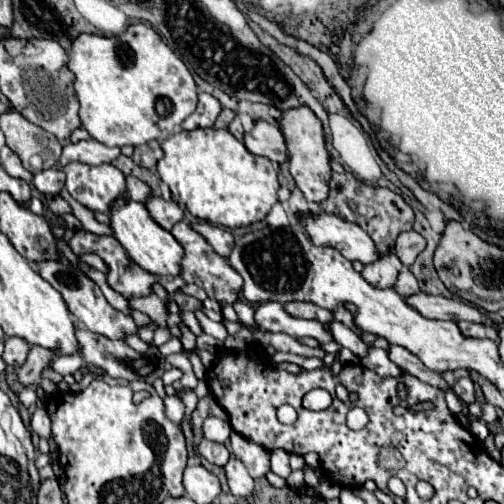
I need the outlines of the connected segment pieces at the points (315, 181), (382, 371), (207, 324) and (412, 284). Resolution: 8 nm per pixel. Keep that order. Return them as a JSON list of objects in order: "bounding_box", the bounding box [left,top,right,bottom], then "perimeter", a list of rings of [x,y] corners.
[{"bounding_box":[279,108,331,204],"perimeter":[[[293,108],[283,112],[283,118],[279,120],[281,132],[285,136],[287,152],[289,152],[289,172],[295,180],[297,188],[303,192],[307,202],[321,204],[329,196],[329,180],[331,180],[331,156],[325,146],[325,132],[321,120],[307,108]]]},{"bounding_box":[361,346,399,376],"perimeter":[[[369,346],[367,348],[367,356],[361,358],[361,366],[375,370],[379,376],[399,376],[399,368],[389,360],[387,352],[377,348],[377,346]]]},{"bounding_box":[195,312,227,342],"perimeter":[[[195,312],[195,314],[197,314],[197,318],[199,318],[201,326],[203,326],[203,332],[215,336],[215,338],[221,340],[221,342],[227,338],[227,330],[225,330],[225,326],[223,326],[221,322],[213,322],[213,320],[209,320],[203,312]]]},{"bounding_box":[395,272,419,296],"perimeter":[[[401,272],[397,282],[395,282],[395,290],[401,294],[401,296],[413,296],[413,294],[419,294],[419,284],[417,284],[417,278],[411,274],[411,272]]]}]

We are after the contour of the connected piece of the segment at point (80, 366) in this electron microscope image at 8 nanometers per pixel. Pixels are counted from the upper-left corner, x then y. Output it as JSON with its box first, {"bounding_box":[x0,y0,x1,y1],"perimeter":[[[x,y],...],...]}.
{"bounding_box":[49,354,105,378],"perimeter":[[[75,354],[75,356],[55,356],[55,358],[51,358],[49,368],[55,370],[55,372],[59,372],[61,376],[75,374],[77,370],[83,370],[85,374],[95,374],[99,378],[105,376],[103,368],[95,368],[93,364],[87,364],[79,354]]]}

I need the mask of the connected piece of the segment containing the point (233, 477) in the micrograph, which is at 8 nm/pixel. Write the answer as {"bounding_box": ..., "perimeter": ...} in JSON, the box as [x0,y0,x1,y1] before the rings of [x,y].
{"bounding_box":[225,458,253,496],"perimeter":[[[231,458],[225,466],[227,482],[233,496],[249,496],[253,492],[253,478],[249,476],[245,464],[237,458]]]}

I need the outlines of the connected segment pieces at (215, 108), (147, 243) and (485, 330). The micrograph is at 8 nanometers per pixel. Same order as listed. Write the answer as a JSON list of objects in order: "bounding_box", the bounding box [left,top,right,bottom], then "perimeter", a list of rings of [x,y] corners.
[{"bounding_box":[181,94,221,130],"perimeter":[[[199,94],[197,110],[181,124],[183,130],[195,130],[195,128],[211,128],[221,112],[221,104],[211,94]]]},{"bounding_box":[111,200,183,276],"perimeter":[[[115,200],[111,210],[111,228],[113,228],[113,236],[127,250],[129,258],[145,272],[153,276],[181,276],[181,260],[183,260],[181,244],[171,236],[171,232],[163,230],[149,216],[143,202]]]},{"bounding_box":[457,320,499,342],"perimeter":[[[459,320],[457,324],[459,324],[459,330],[463,332],[463,336],[471,336],[471,338],[489,338],[489,340],[499,342],[499,336],[497,336],[495,328],[491,328],[491,326],[473,324],[473,322],[463,322],[463,320]]]}]

